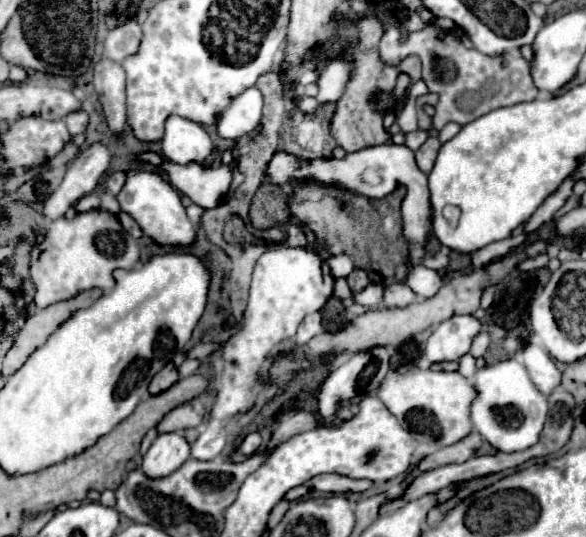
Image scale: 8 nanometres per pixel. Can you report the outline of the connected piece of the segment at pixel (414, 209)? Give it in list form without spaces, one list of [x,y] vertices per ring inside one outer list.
[[[279,138],[277,142],[277,152],[269,160],[265,168],[265,178],[271,184],[293,188],[293,186],[303,186],[303,184],[325,184],[325,186],[337,186],[353,194],[361,194],[365,198],[383,198],[391,194],[399,184],[407,186],[407,194],[401,204],[401,218],[403,218],[403,236],[409,244],[409,258],[411,264],[423,264],[427,256],[427,240],[431,236],[431,220],[433,220],[433,210],[429,202],[429,188],[427,188],[427,174],[423,174],[417,168],[415,154],[407,146],[397,146],[397,144],[381,144],[381,146],[369,146],[357,152],[347,154],[345,158],[315,158],[315,160],[305,160],[295,154],[289,154],[283,150],[283,140]]]

